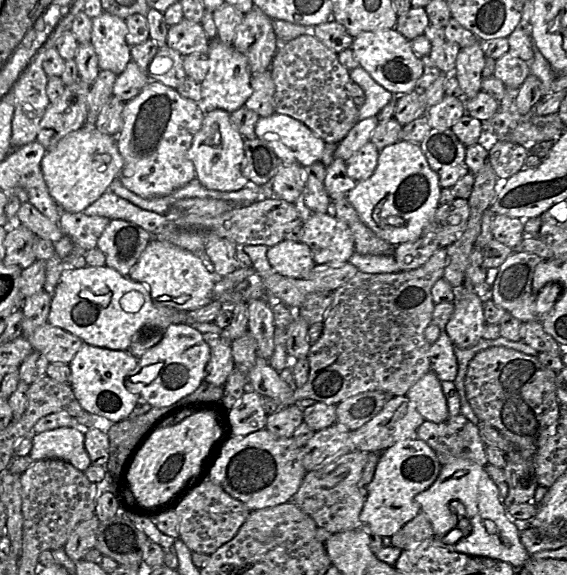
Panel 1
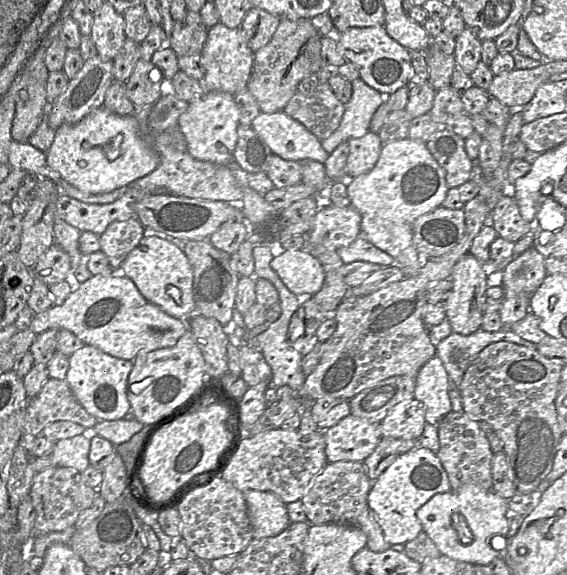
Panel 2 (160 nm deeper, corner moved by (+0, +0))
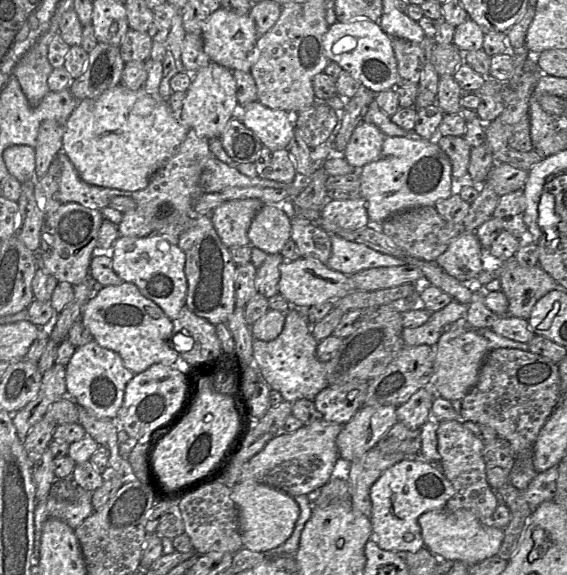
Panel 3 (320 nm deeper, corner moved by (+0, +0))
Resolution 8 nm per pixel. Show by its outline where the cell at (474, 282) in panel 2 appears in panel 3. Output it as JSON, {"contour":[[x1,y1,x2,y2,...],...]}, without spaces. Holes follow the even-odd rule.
{"contour":[[462,231,435,262,461,282,474,281,483,270,482,246,475,232]]}

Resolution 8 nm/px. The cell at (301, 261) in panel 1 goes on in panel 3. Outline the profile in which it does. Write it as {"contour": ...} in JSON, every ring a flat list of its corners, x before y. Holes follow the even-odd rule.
{"contour":[[300,257,294,261,284,261,280,265,279,293,291,307,310,307,325,301,335,301,356,290,356,285,350,276,330,269,315,259]]}

